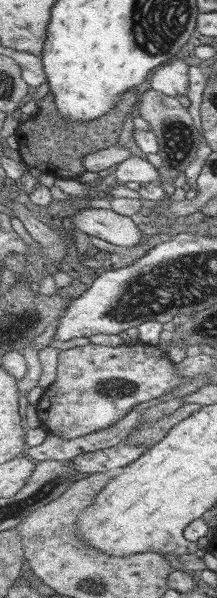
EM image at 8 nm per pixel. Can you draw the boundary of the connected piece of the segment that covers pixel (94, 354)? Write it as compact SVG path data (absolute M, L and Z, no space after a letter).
M145 342L132 345L103 346L89 344L62 351L58 362L57 380L45 388L37 404L40 422L49 426L49 432L66 440L77 439L117 425L135 409L139 403L149 402L172 391L182 382L182 376L175 370L175 364L167 357L167 350Z

